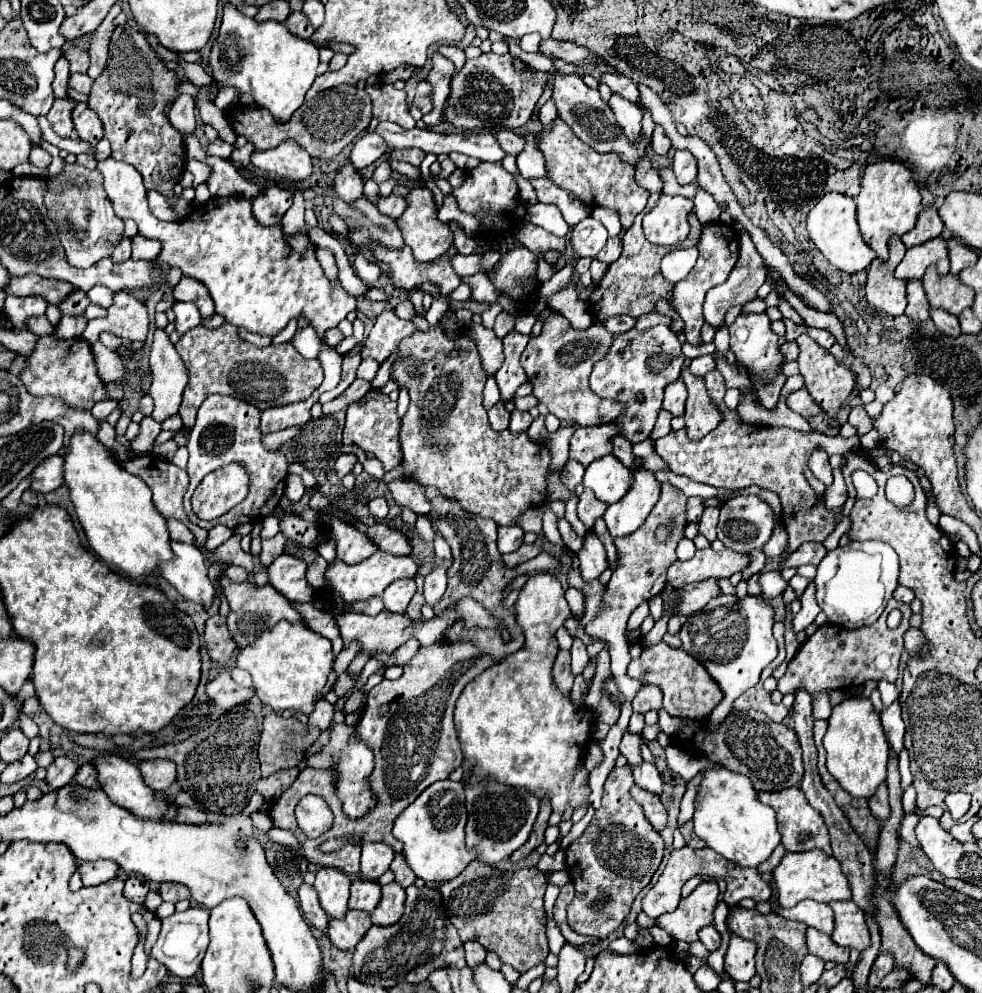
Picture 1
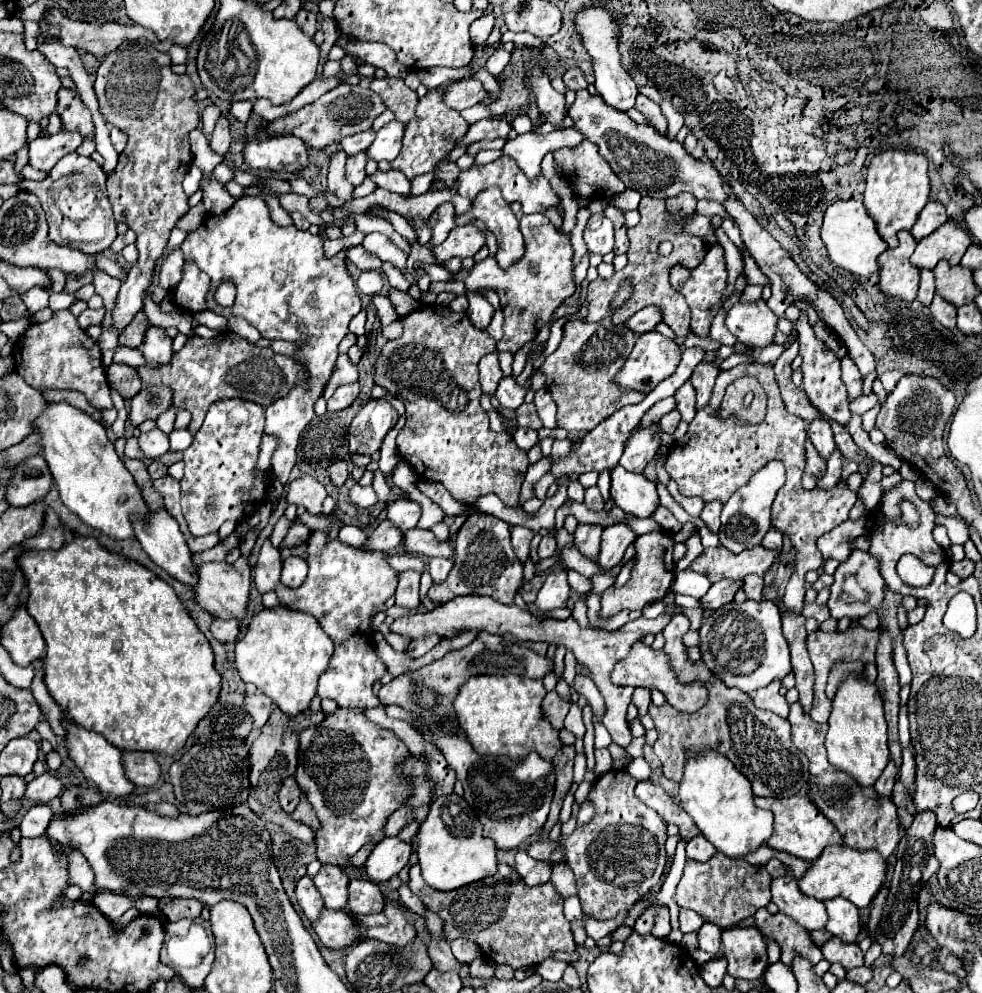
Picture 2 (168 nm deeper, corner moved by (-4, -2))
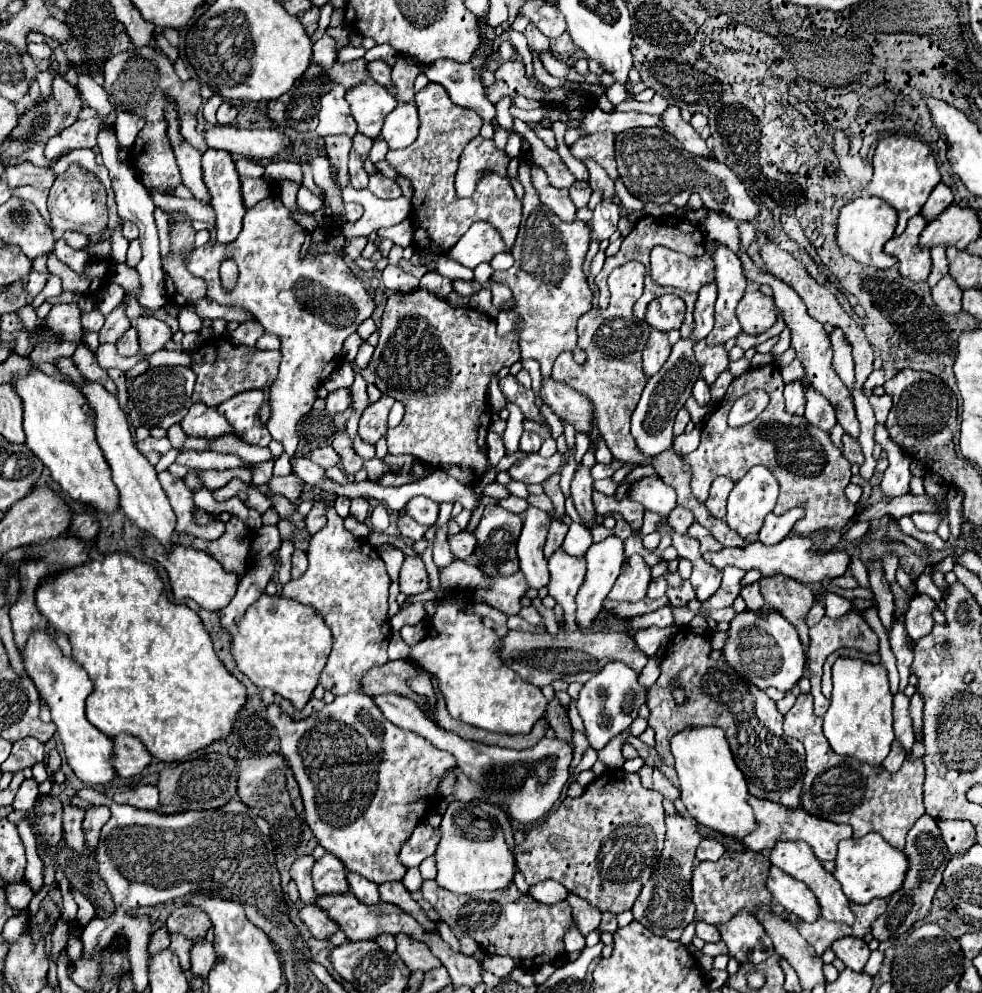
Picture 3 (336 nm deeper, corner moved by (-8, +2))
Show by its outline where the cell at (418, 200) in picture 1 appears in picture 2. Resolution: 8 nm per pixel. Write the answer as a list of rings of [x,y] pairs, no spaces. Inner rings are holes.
[[[458,226],[448,234],[448,238],[442,244],[432,246],[430,250],[438,260],[446,262],[454,256],[458,258],[474,256],[482,246],[484,246],[484,236],[476,226]]]

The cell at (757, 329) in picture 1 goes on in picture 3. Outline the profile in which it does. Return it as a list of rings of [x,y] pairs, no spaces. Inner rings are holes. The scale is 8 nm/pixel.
[[[750,288],[740,300],[736,316],[746,334],[762,334],[776,322],[778,310],[770,296],[764,296],[760,290]]]

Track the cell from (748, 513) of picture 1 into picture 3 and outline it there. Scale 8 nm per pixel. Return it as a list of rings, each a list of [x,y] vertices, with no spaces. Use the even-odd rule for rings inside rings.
[[[754,466],[728,496],[726,522],[742,538],[754,536],[778,498],[778,482],[764,466]]]

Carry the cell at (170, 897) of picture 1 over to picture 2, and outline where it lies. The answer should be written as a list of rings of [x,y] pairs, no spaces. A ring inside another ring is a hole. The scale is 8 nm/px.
[[[170,898],[164,906],[162,912],[170,922],[180,920],[180,918],[198,918],[202,912],[202,902],[196,902],[194,898]]]

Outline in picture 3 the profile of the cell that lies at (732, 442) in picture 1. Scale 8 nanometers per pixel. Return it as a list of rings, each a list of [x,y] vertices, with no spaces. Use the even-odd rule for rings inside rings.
[[[772,364],[750,368],[742,376],[734,378],[724,400],[718,404],[718,408],[702,428],[700,446],[684,458],[692,468],[692,492],[700,502],[704,502],[714,478],[728,476],[730,480],[738,482],[752,466],[762,464],[772,470],[774,478],[780,484],[776,514],[780,516],[792,506],[800,506],[806,510],[806,516],[794,526],[796,534],[812,534],[816,530],[842,530],[856,514],[856,506],[848,502],[844,494],[844,488],[852,478],[850,462],[842,456],[842,450],[832,444],[828,432],[812,426],[806,418],[788,414],[784,410],[782,390],[784,382],[780,370]],[[756,388],[762,388],[770,394],[768,408],[754,422],[740,428],[730,428],[726,418],[732,404],[740,396]]]

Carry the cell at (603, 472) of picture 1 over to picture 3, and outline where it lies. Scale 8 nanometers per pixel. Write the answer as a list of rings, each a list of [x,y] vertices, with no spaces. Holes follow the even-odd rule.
[[[646,476],[640,482],[636,482],[628,498],[640,502],[646,510],[658,514],[670,514],[676,506],[676,492],[672,490],[672,486],[664,484],[658,476]]]

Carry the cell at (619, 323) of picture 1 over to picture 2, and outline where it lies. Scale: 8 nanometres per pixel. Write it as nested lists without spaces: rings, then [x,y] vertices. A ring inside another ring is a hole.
[[[648,306],[648,308],[642,308],[640,312],[636,312],[632,318],[628,318],[628,322],[624,322],[634,334],[644,334],[644,332],[650,332],[654,330],[654,326],[662,320],[660,316],[660,310],[654,308],[654,306]]]

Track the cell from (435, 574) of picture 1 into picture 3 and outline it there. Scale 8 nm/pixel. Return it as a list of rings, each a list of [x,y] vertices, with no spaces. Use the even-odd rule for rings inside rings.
[[[436,532],[436,540],[434,540],[434,562],[436,566],[448,566],[452,562],[452,552],[448,548],[448,536],[446,532]]]

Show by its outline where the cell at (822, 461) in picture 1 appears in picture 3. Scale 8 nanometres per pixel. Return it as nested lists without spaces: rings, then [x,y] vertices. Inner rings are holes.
[[[810,386],[806,388],[806,414],[804,414],[804,418],[826,432],[830,432],[832,426],[836,424],[836,412],[832,410],[830,402],[822,394],[816,394],[816,390],[812,390]]]

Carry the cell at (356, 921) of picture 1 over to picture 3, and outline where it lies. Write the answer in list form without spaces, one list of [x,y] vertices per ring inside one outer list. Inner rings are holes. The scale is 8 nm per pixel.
[[[298,902],[298,918],[308,926],[310,934],[318,940],[326,940],[328,936],[332,936],[338,928],[336,922],[332,922],[324,910],[316,910],[316,906],[310,906],[310,904],[302,904]]]

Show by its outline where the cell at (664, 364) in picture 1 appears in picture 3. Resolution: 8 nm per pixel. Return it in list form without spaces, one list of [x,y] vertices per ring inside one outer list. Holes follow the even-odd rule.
[[[652,330],[646,348],[642,350],[642,360],[644,360],[644,374],[652,376],[656,374],[662,364],[666,362],[668,354],[670,354],[670,342],[668,342],[668,334],[660,332],[660,330]]]

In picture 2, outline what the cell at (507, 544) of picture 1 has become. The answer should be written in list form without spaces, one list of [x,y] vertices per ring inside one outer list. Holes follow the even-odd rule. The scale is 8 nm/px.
[[[524,526],[512,528],[512,546],[514,546],[514,552],[520,558],[520,562],[526,562],[532,538],[534,538],[534,532],[530,528],[524,528]]]

